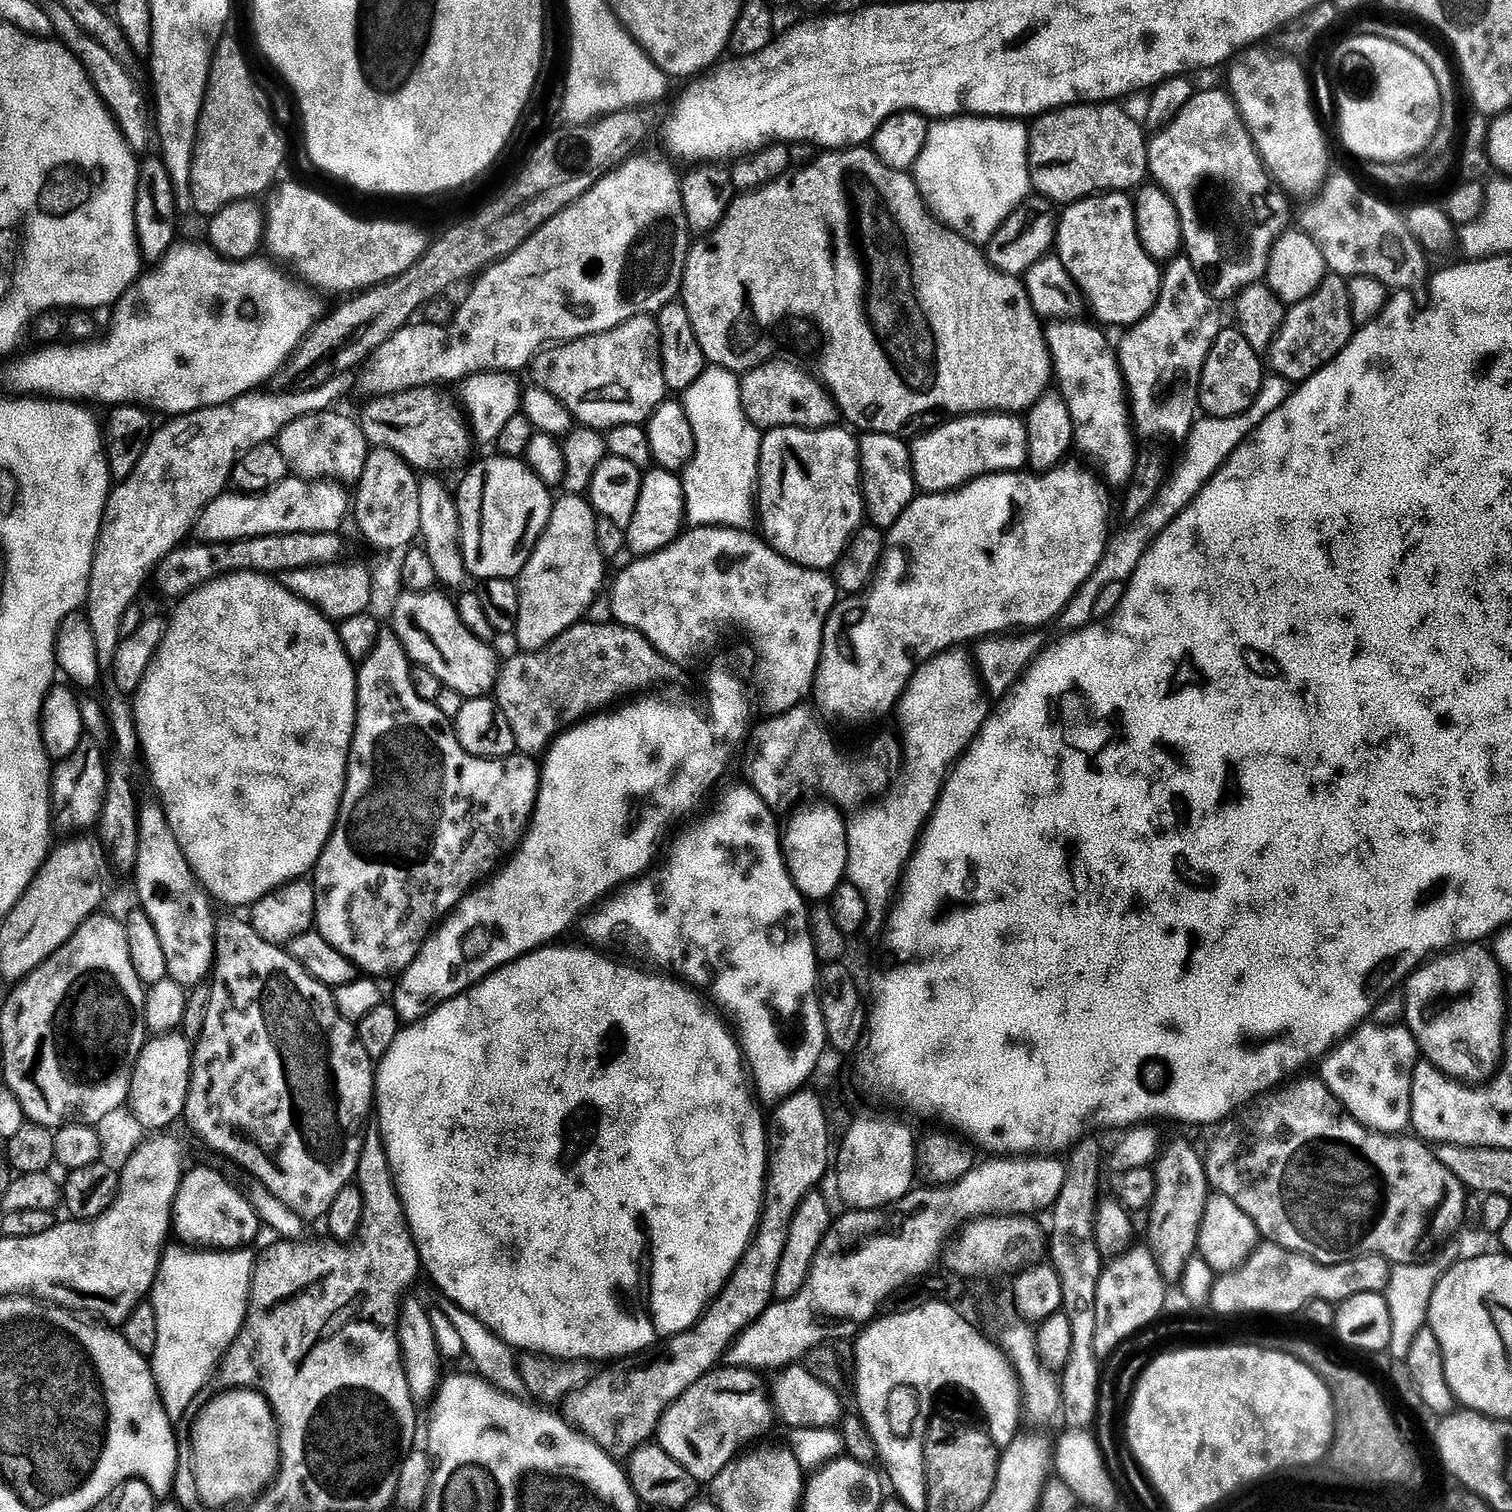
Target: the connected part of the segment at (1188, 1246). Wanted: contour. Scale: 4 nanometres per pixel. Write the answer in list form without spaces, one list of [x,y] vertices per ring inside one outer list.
[[[1172,1144],[1159,1153],[1154,1164],[1156,1179],[1155,1199],[1150,1205],[1152,1220],[1161,1236],[1154,1243],[1160,1271],[1165,1279],[1178,1282],[1184,1273],[1186,1262],[1197,1255],[1202,1214],[1210,1195],[1208,1169],[1203,1155],[1200,1156],[1188,1144]]]

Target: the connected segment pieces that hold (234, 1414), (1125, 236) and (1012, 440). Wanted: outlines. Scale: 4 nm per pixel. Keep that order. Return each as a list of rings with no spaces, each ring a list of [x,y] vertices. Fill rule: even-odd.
[[[229,1391],[226,1402],[232,1408],[223,1408],[220,1404],[205,1406],[200,1420],[192,1424],[196,1433],[188,1448],[185,1447],[182,1452],[183,1458],[194,1458],[195,1468],[201,1474],[208,1476],[208,1472],[212,1472],[208,1478],[201,1478],[194,1484],[194,1487],[202,1488],[202,1494],[206,1494],[210,1504],[222,1504],[236,1494],[260,1494],[264,1489],[265,1476],[284,1472],[284,1460],[278,1451],[278,1443],[275,1439],[268,1440],[268,1428],[260,1421],[267,1421],[270,1417],[267,1397],[256,1398],[256,1392],[253,1396],[235,1396]],[[227,1436],[232,1436],[232,1440],[226,1441],[224,1445],[215,1444],[215,1440],[224,1440]],[[240,1443],[244,1443],[245,1448]]]
[[[1106,192],[1090,196],[1087,200],[1080,200],[1077,204],[1067,205],[1058,216],[1054,252],[1060,257],[1062,266],[1066,266],[1070,278],[1077,286],[1079,295],[1083,299],[1084,296],[1088,299],[1093,314],[1097,316],[1095,319],[1101,325],[1139,324],[1152,312],[1152,307],[1160,296],[1162,268],[1150,254],[1146,254],[1138,238],[1136,205],[1131,195],[1122,192]]]
[[[1003,412],[965,414],[949,419],[911,441],[912,473],[917,489],[924,494],[955,492],[979,476],[1015,472],[1022,464],[1022,420]]]

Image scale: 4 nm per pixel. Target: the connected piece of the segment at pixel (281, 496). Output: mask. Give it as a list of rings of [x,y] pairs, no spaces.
[[[289,478],[259,494],[225,494],[204,508],[198,528],[204,531],[203,539],[209,544],[229,544],[270,534],[339,533],[344,519],[350,516],[350,496],[343,491],[347,492],[336,482]]]

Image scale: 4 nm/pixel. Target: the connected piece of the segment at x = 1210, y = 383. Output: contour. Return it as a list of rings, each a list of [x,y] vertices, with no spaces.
[[[1229,326],[1221,329],[1210,354],[1199,386],[1199,409],[1207,416],[1233,417],[1242,413],[1253,404],[1261,390],[1261,383],[1266,375],[1266,368],[1250,342],[1243,338],[1239,329]]]

